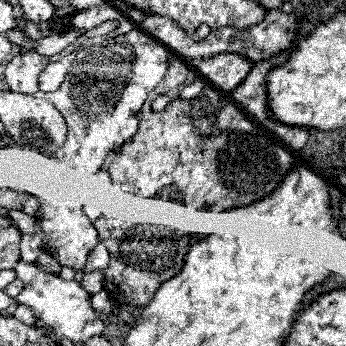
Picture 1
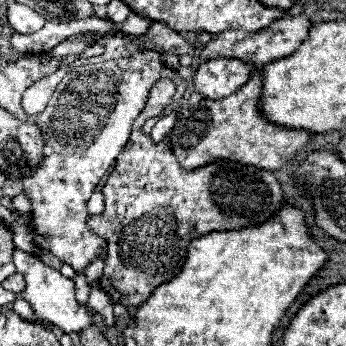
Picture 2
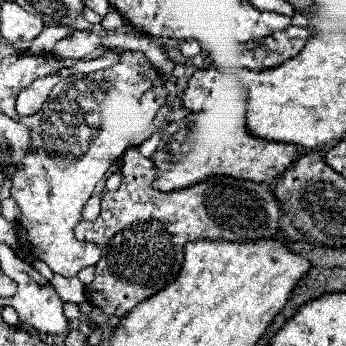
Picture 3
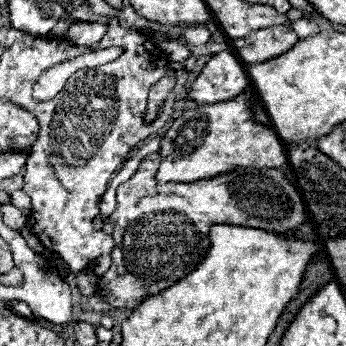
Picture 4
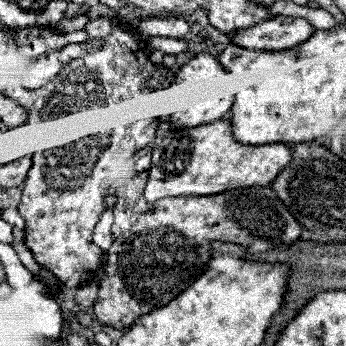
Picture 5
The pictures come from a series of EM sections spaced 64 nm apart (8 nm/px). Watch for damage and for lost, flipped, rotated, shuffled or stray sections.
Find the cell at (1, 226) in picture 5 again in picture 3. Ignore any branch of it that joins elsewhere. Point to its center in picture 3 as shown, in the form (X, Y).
(2, 230)

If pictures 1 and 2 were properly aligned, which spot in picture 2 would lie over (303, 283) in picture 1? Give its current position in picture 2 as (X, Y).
(301, 279)

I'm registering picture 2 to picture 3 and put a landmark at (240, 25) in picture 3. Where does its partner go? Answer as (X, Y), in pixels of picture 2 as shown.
(244, 15)

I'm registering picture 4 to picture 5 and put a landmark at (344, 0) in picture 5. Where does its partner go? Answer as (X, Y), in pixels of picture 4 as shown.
(332, 8)

